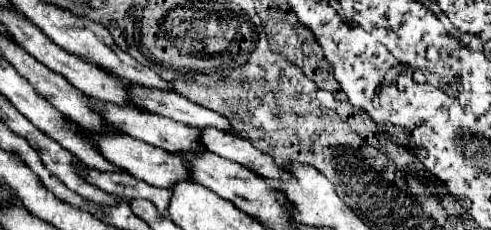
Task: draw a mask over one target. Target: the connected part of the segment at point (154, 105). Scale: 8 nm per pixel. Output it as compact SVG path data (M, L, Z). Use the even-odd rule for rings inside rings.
M131 84L131 96L135 98L135 104L143 106L145 110L171 118L175 122L183 122L193 128L217 128L217 130L231 132L231 126L223 114L203 108L181 94L151 90L145 86Z

